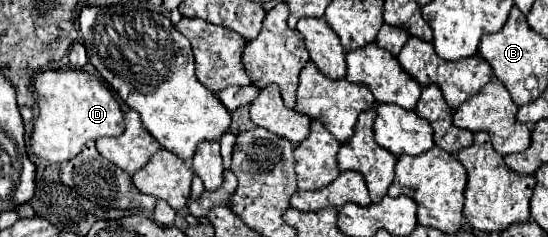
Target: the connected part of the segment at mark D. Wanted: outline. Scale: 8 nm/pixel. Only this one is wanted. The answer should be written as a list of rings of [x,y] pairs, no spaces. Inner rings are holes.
[[[79,69],[41,71],[35,77],[39,115],[33,123],[31,151],[51,163],[67,163],[81,153],[89,139],[117,137],[125,131],[123,111],[113,91],[101,79]]]

